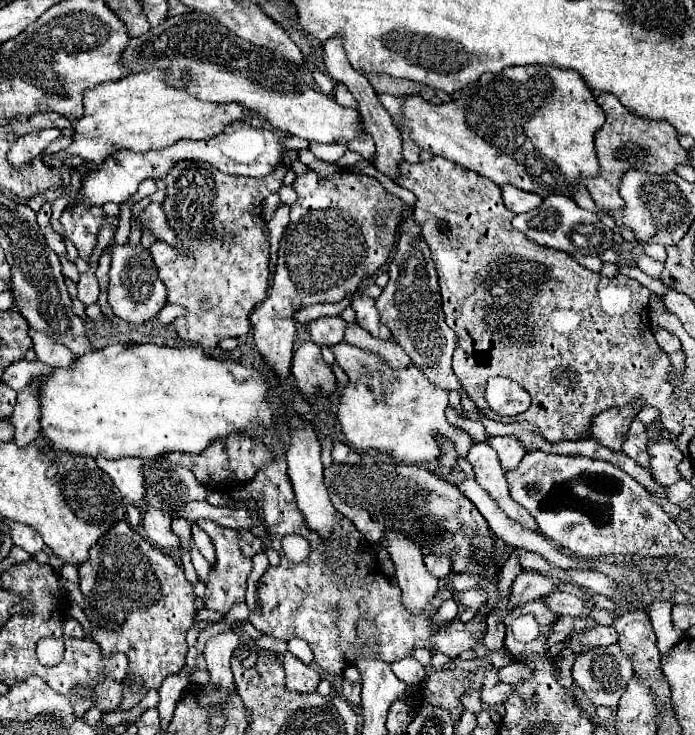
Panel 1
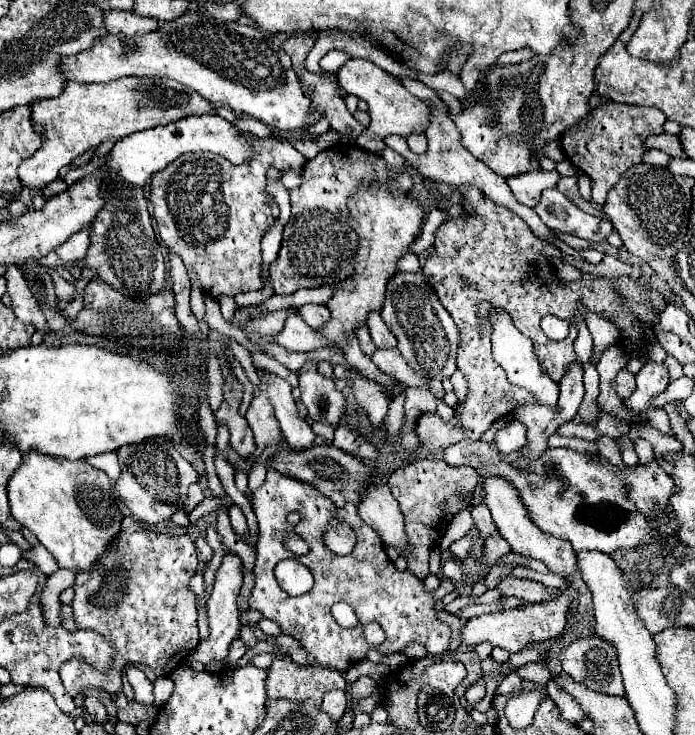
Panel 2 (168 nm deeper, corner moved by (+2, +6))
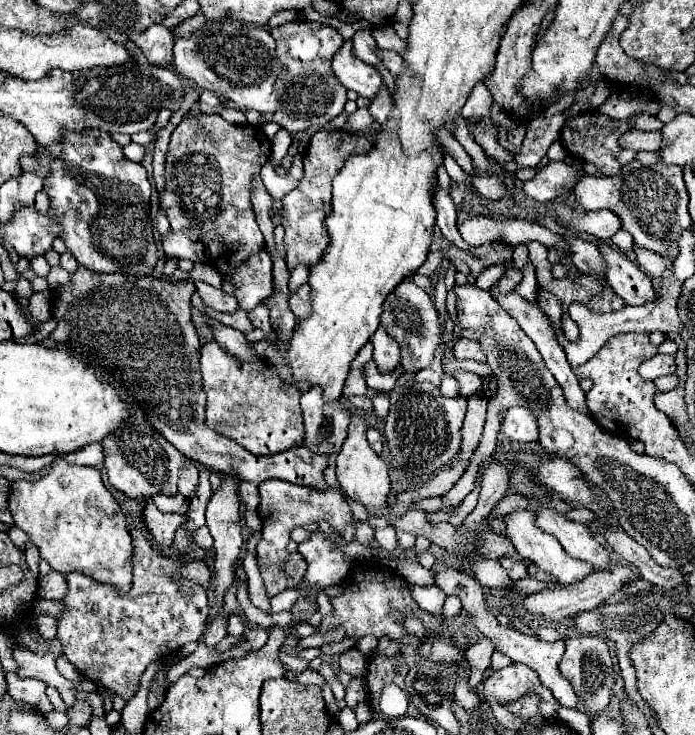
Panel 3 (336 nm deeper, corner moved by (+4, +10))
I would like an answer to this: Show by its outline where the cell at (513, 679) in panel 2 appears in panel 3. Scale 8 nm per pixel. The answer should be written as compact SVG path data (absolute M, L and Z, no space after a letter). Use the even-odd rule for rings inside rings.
M513 663L505 669L495 671L489 679L483 681L483 697L487 703L507 705L527 693L535 693L541 699L539 711L543 717L555 713L553 693L545 685L541 685L537 673L533 673L533 669L529 669L527 665Z

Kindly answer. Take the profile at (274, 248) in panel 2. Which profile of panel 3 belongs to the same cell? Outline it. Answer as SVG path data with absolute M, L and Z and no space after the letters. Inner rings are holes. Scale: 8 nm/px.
M261 249L257 255L245 259L235 271L233 271L233 289L235 299L243 311L251 311L257 307L259 301L269 297L273 293L273 277L271 277L271 257L265 249Z

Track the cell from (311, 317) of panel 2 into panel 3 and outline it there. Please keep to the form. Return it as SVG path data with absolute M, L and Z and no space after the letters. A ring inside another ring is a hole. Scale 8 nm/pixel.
M307 283L301 285L295 293L289 293L289 309L295 313L297 319L309 317L311 303L309 303L309 285Z

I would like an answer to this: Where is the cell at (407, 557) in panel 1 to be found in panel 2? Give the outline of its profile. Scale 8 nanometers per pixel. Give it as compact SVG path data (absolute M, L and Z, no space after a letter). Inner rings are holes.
M379 481L375 489L367 489L367 499L363 499L363 505L359 505L359 515L377 531L385 547L395 547L405 559L411 555L403 513L391 495L387 481Z

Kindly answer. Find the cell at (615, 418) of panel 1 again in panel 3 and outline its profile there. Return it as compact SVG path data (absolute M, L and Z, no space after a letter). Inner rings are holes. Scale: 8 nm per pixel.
M655 355L651 359L647 359L641 367L639 367L639 375L643 379L657 379L663 375L671 375L675 373L677 363L675 363L675 355Z

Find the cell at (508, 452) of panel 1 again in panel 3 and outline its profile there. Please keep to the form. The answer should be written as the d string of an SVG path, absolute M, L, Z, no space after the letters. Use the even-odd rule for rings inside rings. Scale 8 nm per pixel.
M511 407L501 423L501 435L511 443L533 443L539 439L539 425L533 411L525 407Z

